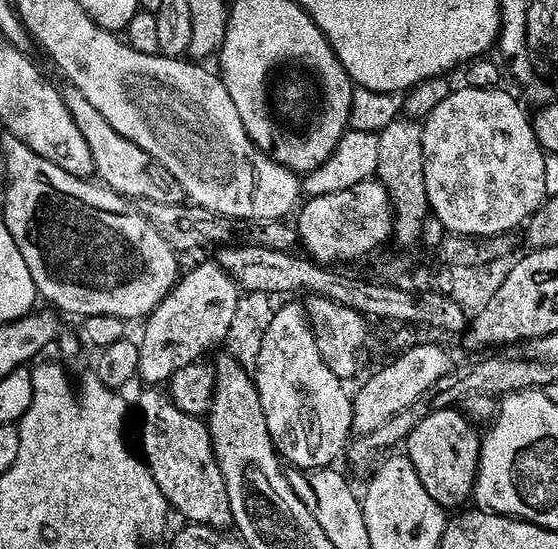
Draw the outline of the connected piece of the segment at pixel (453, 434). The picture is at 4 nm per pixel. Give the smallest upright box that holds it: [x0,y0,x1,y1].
[409,409,481,512]

